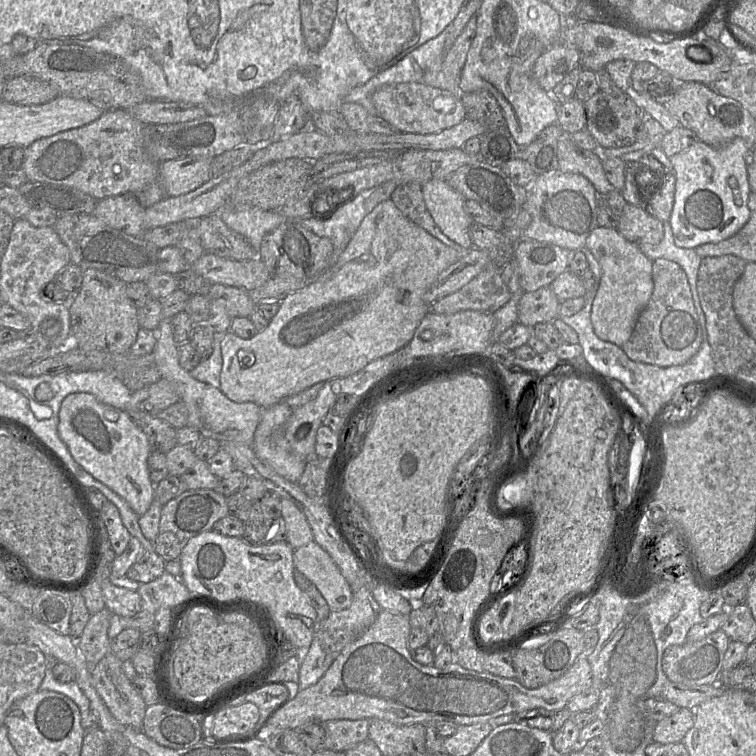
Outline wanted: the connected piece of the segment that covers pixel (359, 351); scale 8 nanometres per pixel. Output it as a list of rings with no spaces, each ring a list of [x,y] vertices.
[[[391,198],[381,202],[364,218],[348,246],[338,257],[337,261],[313,279],[306,287],[287,295],[281,301],[279,311],[270,320],[269,325],[264,330],[257,332],[254,337],[249,339],[240,338],[231,330],[226,332],[221,342],[223,363],[220,373],[220,390],[234,402],[253,402],[262,409],[266,409],[317,383],[353,375],[372,361],[394,353],[406,346],[412,340],[419,323],[429,312],[430,305],[425,303],[423,295],[428,291],[441,272],[458,262],[460,259],[461,254],[457,250],[443,244],[426,230],[404,216],[395,206]]]

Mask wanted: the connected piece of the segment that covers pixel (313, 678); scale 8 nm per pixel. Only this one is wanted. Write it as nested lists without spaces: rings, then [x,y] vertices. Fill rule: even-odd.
[[[315,635],[310,649],[301,663],[298,685],[300,690],[316,684],[334,662],[332,653],[326,653]]]

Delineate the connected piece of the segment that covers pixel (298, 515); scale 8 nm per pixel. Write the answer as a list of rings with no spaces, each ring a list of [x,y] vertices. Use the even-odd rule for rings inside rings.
[[[281,499],[282,518],[287,531],[287,542],[293,549],[314,541],[311,527],[305,514],[289,499]]]

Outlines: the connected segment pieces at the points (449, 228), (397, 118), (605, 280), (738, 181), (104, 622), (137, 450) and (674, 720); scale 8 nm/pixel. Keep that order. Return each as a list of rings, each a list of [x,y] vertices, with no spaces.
[[[434,179],[424,183],[422,193],[426,207],[440,230],[458,245],[466,249],[472,248],[470,227],[473,220],[465,210],[466,199],[442,179]]]
[[[422,83],[383,86],[372,96],[377,116],[401,133],[434,134],[449,129],[466,119],[460,93],[433,88]]]
[[[597,227],[587,237],[587,248],[598,261],[601,267],[601,278],[599,288],[593,299],[591,310],[591,323],[596,336],[605,341],[622,348],[630,338],[637,319],[649,302],[653,292],[652,264],[639,247],[627,241],[615,228]]]
[[[735,138],[721,148],[696,141],[669,160],[675,173],[674,204],[669,222],[677,247],[694,249],[706,243],[718,243],[732,237],[747,223],[750,218],[748,198],[751,190],[747,176],[749,147],[744,139]]]
[[[107,608],[91,615],[79,639],[74,639],[79,652],[90,667],[95,666],[110,652],[108,629],[111,616],[112,613]]]
[[[71,393],[61,403],[58,435],[74,460],[96,480],[123,498],[142,516],[154,500],[154,484],[149,478],[147,459],[151,446],[145,433],[125,411],[100,403],[92,394]]]
[[[680,708],[672,716],[660,720],[654,729],[653,740],[660,744],[682,742],[685,734],[694,724],[694,710]]]

